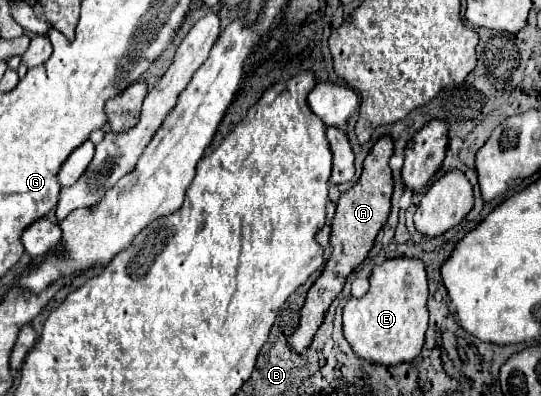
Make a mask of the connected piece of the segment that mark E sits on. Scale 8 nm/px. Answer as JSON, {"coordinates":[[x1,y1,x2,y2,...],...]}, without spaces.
{"coordinates":[[392,258,374,266,370,276,370,290,362,298,350,298,344,306,344,338,352,350,376,364,392,366,414,360,422,346,428,328,428,282,420,258]]}

